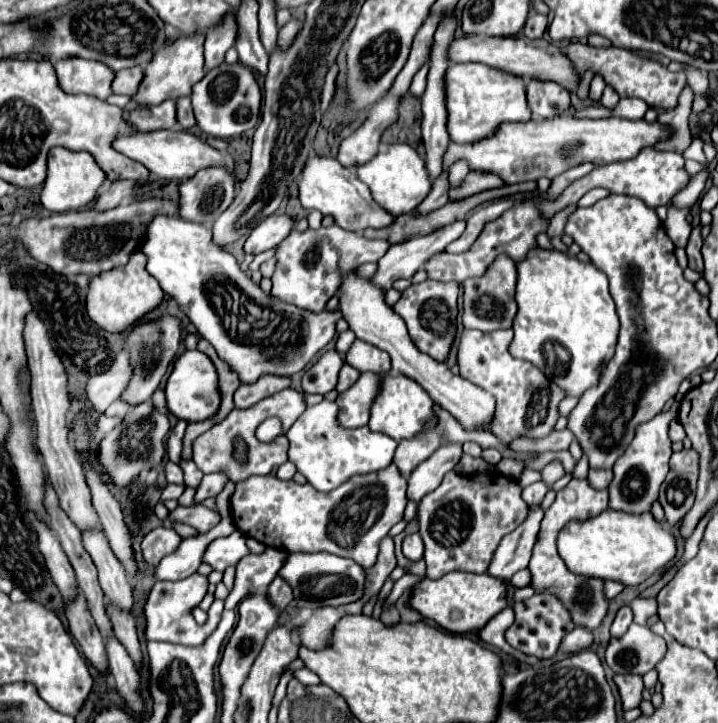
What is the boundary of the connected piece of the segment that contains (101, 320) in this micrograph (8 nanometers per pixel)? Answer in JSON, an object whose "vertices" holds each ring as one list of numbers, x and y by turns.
{"vertices":[[141,251,133,253,125,267,101,273,91,279,87,291,87,315,93,323,109,333,125,333,129,327,135,327,147,313,157,309,163,301,163,289,159,287,157,279,149,275,145,269,147,259]]}

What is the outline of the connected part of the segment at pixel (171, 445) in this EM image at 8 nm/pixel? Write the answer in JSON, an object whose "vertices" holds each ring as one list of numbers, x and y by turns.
{"vertices":[[177,421,175,427,169,431,167,437,167,455,173,463,181,463,181,445,183,445,183,433,185,433,187,423,185,421]]}

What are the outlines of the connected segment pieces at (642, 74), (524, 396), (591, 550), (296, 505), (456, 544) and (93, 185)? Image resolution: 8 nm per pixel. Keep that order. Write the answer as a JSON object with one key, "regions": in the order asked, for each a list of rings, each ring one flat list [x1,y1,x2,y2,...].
{"regions":[[[577,41,577,43,569,43,563,49,563,53,571,61,571,65,577,69,579,75,583,75,585,71,591,69,595,75,599,73,603,77,603,81,619,93,619,97,639,97,639,99,647,101,647,105,653,109,673,109,677,105,681,89,687,83,685,73,671,73,659,61,647,59,647,57,637,57,635,53,619,49,619,47,597,49,597,47]],[[499,329,491,333,463,331,457,349,459,375,471,381,473,385,481,387,483,391,491,393,497,401,493,423,489,423,485,431,493,433,505,445,519,437,527,439,547,437,559,419,559,403,565,399,565,391,561,391,561,387,557,387,555,383,549,383,549,379,545,379,545,375,541,375,537,367,533,367,529,361,515,359,507,351,511,339,513,339,511,329]],[[605,509,601,515,585,521,569,521,569,525,557,535,557,553,575,575,639,585,655,571,663,569,675,557,677,547,671,531,655,521,651,513,631,515,625,511]],[[391,463,369,475,353,475,341,487,321,493,313,485,281,481,275,475,249,477,237,483,231,497,235,525,247,537,283,551,333,553,355,559,369,569,377,561,379,541,403,519,407,505,407,481]],[[449,471,443,483,419,503,419,535,425,543,427,577,439,579,451,571,485,573,499,541,525,521,529,505,521,499,521,485,505,475,479,477]],[[53,147,47,157,47,179,41,189,41,205,47,211,63,213,63,211,75,211,85,205,89,205,95,197,99,187,105,183,107,175,101,171,97,161,87,151,71,151,65,147]]]}

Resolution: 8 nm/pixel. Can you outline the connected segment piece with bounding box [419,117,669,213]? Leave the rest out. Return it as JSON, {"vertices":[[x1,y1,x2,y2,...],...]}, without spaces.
{"vertices":[[553,117,535,121,529,119,529,123,501,123,497,131,485,139,479,139,477,143,449,143,449,149,443,159,443,171,445,175,439,175,433,181,433,189,427,195,427,199,419,205,421,213,429,213,433,209,439,209,447,203,449,195,449,169,455,161,463,159,467,161,471,171,485,171,493,173,503,179,503,183,521,183,521,181,535,181,539,177,557,177,563,171,577,167,585,161,591,161,595,165,605,165,611,161,631,159,635,157,643,147,655,145,659,139,665,139,669,135,667,127,661,127,657,121,631,121,623,117,607,117,607,119,575,119,575,117]]}

